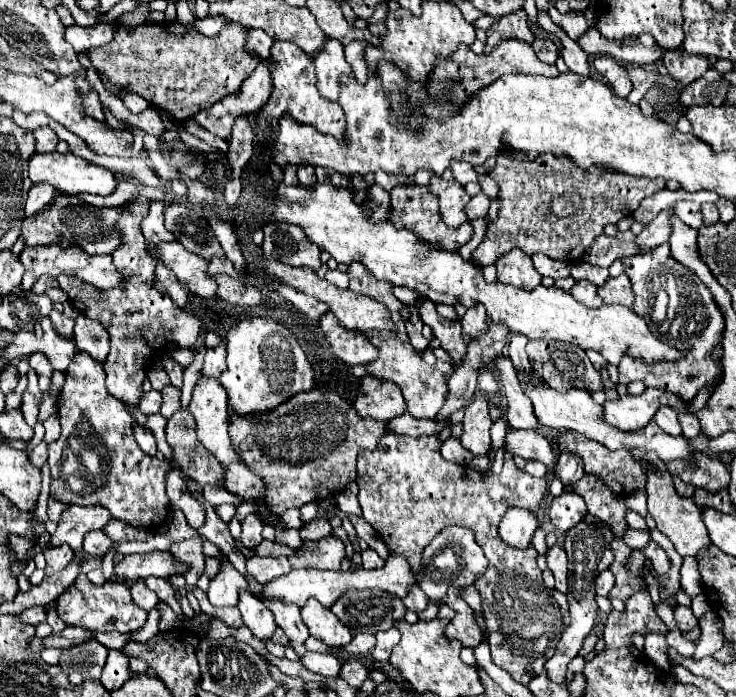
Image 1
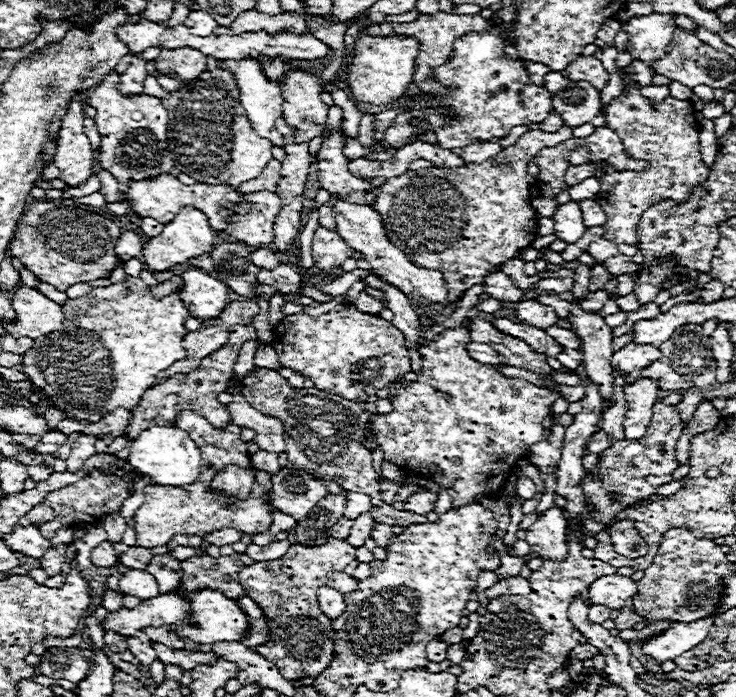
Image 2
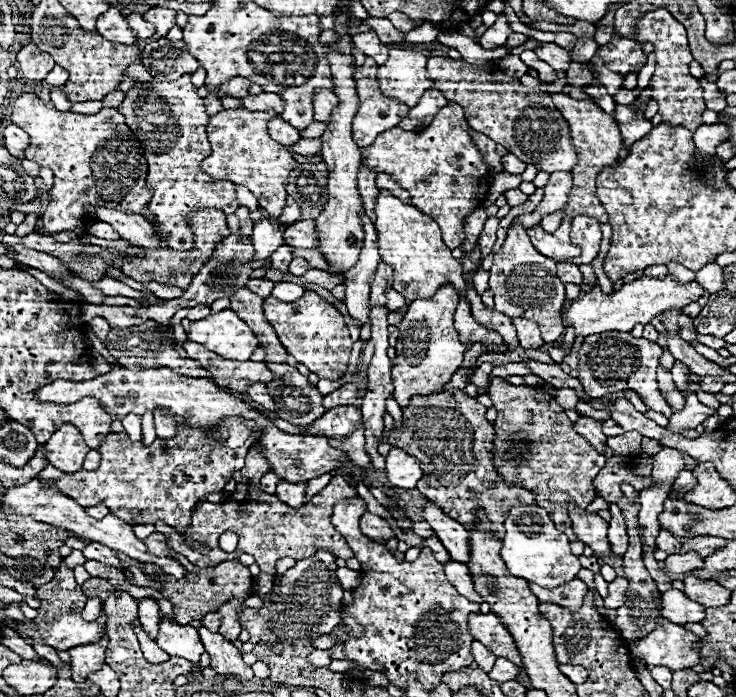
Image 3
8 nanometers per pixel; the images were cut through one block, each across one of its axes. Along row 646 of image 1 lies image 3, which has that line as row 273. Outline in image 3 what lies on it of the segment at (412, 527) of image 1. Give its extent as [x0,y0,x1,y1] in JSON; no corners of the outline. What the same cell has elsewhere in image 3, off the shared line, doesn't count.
[490,224,564,342]

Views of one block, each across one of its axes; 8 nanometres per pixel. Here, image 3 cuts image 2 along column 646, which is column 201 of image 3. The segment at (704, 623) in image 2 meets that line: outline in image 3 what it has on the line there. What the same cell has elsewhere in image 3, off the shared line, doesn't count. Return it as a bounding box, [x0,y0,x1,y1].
[156,622,204,664]

